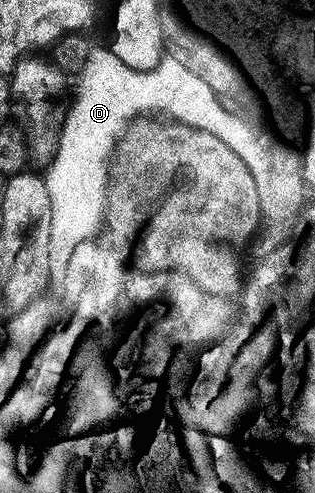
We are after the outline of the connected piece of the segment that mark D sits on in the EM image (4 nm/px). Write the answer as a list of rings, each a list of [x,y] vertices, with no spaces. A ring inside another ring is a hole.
[[[94,48],[91,59],[87,59],[76,78],[75,96],[65,115],[61,141],[44,174],[45,186],[51,195],[51,251],[58,262],[72,262],[75,247],[94,240],[100,234],[97,232],[102,232],[109,162],[117,138],[130,121],[142,115],[168,115],[172,120],[212,133],[241,129],[237,121],[225,117],[226,106],[221,98],[188,60],[180,61],[169,55],[154,69],[137,70],[125,62],[120,52],[112,51]]]

